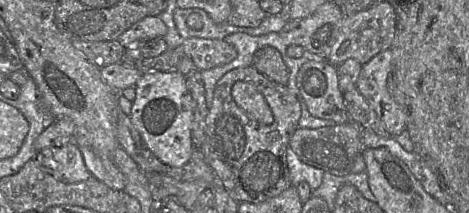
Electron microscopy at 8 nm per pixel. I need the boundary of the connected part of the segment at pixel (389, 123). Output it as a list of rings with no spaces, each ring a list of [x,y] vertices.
[[[385,50],[365,63],[358,76],[356,87],[376,112],[390,136],[406,130],[406,115],[388,89],[392,69],[392,51]]]

